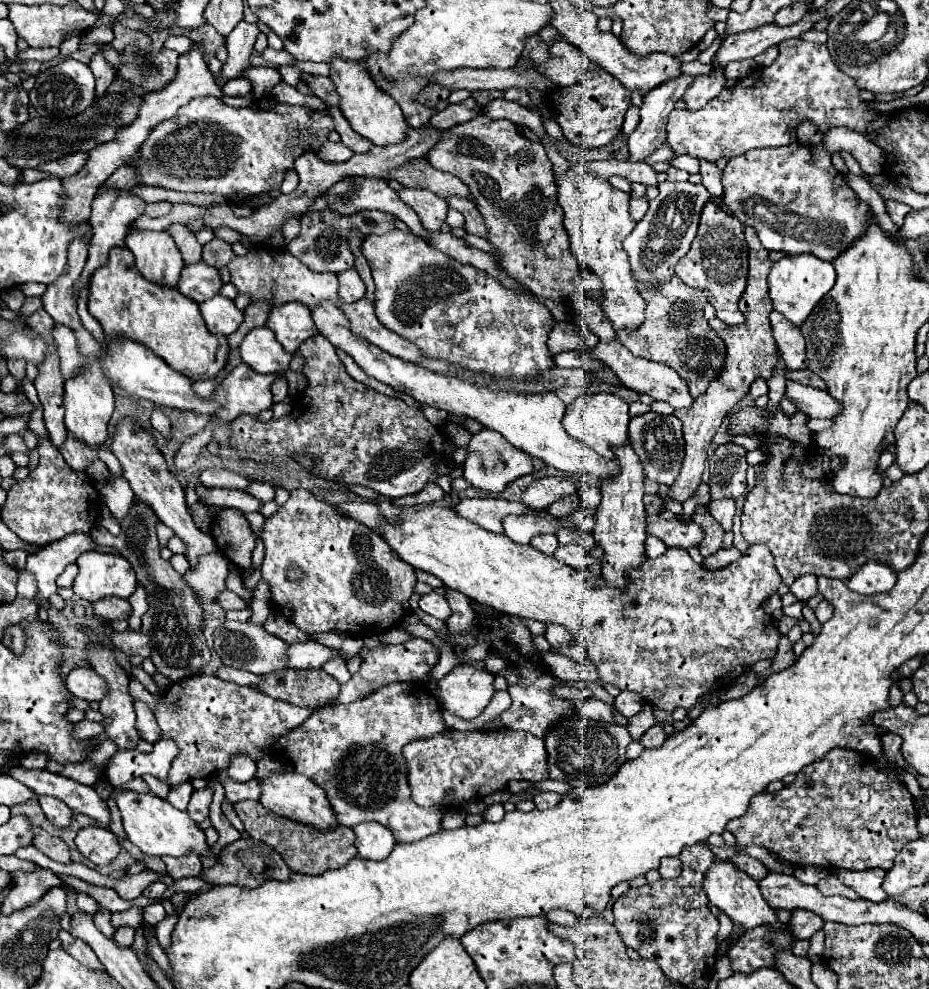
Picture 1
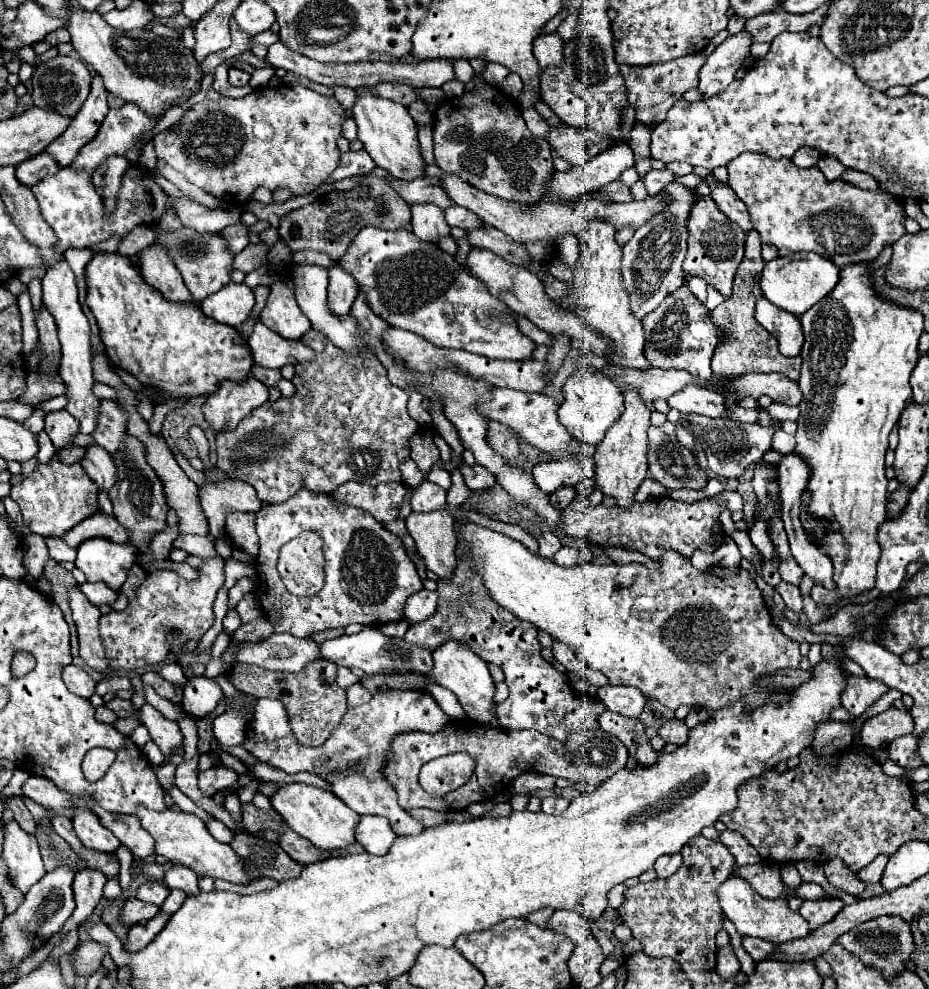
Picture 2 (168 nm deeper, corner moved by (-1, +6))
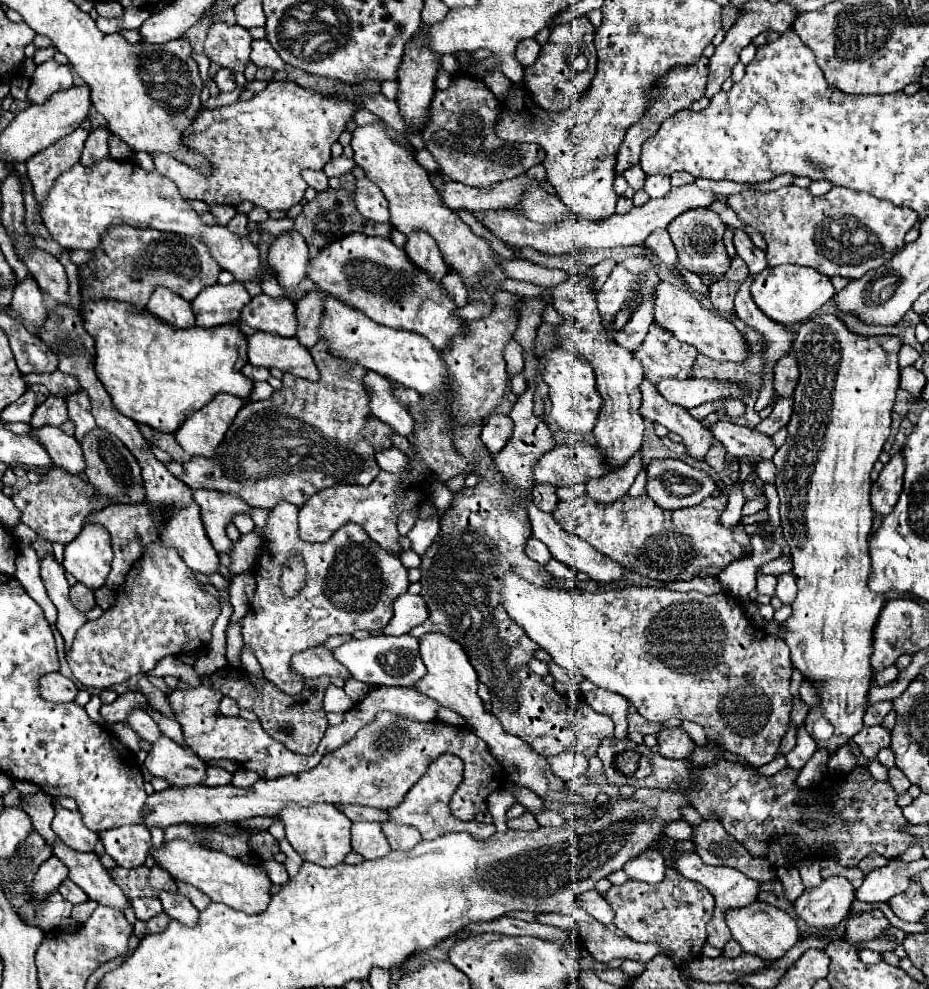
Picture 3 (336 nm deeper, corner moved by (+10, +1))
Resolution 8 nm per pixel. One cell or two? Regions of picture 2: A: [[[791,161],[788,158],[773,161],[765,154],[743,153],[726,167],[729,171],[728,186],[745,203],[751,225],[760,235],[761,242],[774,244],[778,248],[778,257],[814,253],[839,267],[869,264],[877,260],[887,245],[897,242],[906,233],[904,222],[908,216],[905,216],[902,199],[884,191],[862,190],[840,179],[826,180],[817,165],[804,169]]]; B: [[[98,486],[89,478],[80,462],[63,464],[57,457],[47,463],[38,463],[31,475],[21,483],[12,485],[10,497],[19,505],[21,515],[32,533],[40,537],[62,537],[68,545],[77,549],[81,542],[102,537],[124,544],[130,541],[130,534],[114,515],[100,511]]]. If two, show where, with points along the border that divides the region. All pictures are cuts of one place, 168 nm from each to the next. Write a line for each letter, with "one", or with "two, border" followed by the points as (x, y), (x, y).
A: one
B: two, border (99, 511), (95, 511), (85, 517), (61, 536)

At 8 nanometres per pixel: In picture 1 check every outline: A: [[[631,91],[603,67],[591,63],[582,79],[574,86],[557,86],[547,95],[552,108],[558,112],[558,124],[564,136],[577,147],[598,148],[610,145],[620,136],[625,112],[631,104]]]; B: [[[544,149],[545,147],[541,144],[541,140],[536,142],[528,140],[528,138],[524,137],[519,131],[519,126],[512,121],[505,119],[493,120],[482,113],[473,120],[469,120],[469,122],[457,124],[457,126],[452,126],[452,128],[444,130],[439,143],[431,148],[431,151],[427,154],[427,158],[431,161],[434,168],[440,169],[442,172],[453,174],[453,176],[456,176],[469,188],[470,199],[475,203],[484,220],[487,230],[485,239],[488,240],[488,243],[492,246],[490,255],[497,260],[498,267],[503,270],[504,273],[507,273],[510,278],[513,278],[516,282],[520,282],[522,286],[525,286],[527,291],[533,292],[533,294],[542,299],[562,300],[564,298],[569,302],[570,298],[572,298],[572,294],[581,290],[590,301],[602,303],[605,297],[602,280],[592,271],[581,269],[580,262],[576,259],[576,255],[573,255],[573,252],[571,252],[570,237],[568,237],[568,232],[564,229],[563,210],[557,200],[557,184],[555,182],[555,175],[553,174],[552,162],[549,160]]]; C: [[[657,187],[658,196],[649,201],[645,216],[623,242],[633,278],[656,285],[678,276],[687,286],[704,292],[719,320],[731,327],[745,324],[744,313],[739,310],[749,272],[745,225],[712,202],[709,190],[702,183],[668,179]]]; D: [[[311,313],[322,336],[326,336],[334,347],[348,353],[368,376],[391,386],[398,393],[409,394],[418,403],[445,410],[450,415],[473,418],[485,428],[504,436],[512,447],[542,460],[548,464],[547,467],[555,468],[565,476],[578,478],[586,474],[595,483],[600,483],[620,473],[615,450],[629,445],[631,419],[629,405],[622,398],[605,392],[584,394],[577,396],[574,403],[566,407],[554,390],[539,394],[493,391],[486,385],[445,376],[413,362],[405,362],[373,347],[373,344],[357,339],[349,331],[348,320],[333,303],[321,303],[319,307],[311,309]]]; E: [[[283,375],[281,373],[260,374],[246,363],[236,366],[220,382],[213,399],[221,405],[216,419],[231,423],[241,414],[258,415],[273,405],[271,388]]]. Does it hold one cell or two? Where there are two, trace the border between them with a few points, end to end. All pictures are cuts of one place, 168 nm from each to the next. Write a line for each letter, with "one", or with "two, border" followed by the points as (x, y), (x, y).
A: one
B: one
C: two, border (709, 198), (701, 209), (698, 231), (691, 241), (690, 247), (675, 264), (675, 275)
D: two, border (566, 407), (560, 421), (563, 429), (571, 437), (584, 443), (603, 458), (614, 460)
E: one

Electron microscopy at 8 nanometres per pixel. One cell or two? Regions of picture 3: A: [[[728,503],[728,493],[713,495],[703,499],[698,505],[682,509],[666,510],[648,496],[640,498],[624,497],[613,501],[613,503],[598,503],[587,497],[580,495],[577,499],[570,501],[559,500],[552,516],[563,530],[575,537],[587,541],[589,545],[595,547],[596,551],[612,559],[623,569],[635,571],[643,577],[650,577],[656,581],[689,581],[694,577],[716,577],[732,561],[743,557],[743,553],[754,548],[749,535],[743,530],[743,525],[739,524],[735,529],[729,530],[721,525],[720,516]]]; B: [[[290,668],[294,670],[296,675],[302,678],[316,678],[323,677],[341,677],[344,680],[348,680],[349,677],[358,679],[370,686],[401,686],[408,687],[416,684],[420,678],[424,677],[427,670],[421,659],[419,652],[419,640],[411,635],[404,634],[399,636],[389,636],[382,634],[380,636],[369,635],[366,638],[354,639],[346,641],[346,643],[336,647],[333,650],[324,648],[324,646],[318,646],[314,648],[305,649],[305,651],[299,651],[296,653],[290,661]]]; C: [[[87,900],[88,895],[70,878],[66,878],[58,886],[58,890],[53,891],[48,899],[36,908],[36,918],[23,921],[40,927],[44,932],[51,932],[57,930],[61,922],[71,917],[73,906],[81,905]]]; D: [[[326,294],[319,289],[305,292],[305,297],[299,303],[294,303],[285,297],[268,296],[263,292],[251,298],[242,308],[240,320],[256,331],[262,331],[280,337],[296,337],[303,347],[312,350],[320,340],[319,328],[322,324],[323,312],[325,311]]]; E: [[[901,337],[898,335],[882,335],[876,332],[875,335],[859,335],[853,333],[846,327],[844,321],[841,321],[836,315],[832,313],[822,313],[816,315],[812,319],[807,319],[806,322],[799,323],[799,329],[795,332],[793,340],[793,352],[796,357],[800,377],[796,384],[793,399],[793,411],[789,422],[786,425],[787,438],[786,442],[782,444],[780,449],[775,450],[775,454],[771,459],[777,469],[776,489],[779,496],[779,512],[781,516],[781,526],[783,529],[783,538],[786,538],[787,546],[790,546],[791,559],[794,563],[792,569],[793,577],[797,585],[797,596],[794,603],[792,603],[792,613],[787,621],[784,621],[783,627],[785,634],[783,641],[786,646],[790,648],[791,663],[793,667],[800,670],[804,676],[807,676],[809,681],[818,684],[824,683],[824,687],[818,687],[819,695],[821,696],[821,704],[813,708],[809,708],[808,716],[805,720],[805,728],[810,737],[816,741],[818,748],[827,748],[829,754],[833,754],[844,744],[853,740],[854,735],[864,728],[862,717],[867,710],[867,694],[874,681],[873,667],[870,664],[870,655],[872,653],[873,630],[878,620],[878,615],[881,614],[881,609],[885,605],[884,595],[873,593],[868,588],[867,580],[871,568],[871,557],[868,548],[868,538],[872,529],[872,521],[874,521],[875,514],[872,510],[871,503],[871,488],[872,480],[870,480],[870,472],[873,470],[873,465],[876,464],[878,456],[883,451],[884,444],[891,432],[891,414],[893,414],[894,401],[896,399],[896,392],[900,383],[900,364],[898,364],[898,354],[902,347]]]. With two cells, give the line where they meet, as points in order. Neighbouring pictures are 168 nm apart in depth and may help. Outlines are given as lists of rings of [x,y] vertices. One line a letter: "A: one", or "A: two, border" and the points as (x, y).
A: one
B: two, border (332, 650), (332, 656), (351, 676)
C: two, border (57, 890), (65, 898), (73, 905)
D: two, border (295, 303), (294, 312), (297, 320), (295, 336)
E: one

